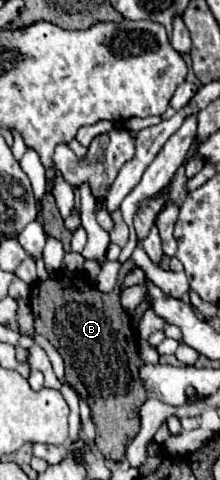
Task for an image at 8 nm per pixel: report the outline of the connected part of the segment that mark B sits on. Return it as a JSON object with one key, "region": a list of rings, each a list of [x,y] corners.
{"region":[[[62,273],[58,279],[50,277],[50,279],[44,281],[44,283],[36,281],[36,283],[32,285],[30,307],[32,307],[32,313],[34,313],[34,317],[36,317],[36,333],[42,333],[42,335],[60,351],[60,355],[62,355],[62,359],[64,359],[64,363],[66,363],[66,377],[68,377],[70,385],[88,401],[88,405],[90,405],[90,409],[92,409],[92,417],[94,417],[94,425],[96,425],[96,447],[100,449],[100,453],[102,453],[106,459],[122,461],[128,443],[134,439],[136,431],[140,431],[140,415],[138,415],[138,409],[140,409],[140,403],[144,403],[144,399],[148,399],[148,393],[146,393],[146,389],[144,389],[144,383],[140,383],[140,375],[138,375],[140,367],[144,365],[144,361],[142,361],[140,355],[138,355],[138,333],[136,333],[136,327],[134,327],[132,321],[130,321],[130,315],[128,315],[128,313],[122,309],[122,305],[120,305],[118,285],[116,285],[116,289],[114,289],[112,293],[100,293],[96,287],[92,287],[92,285],[86,283],[86,275],[84,275],[84,273]]]}

